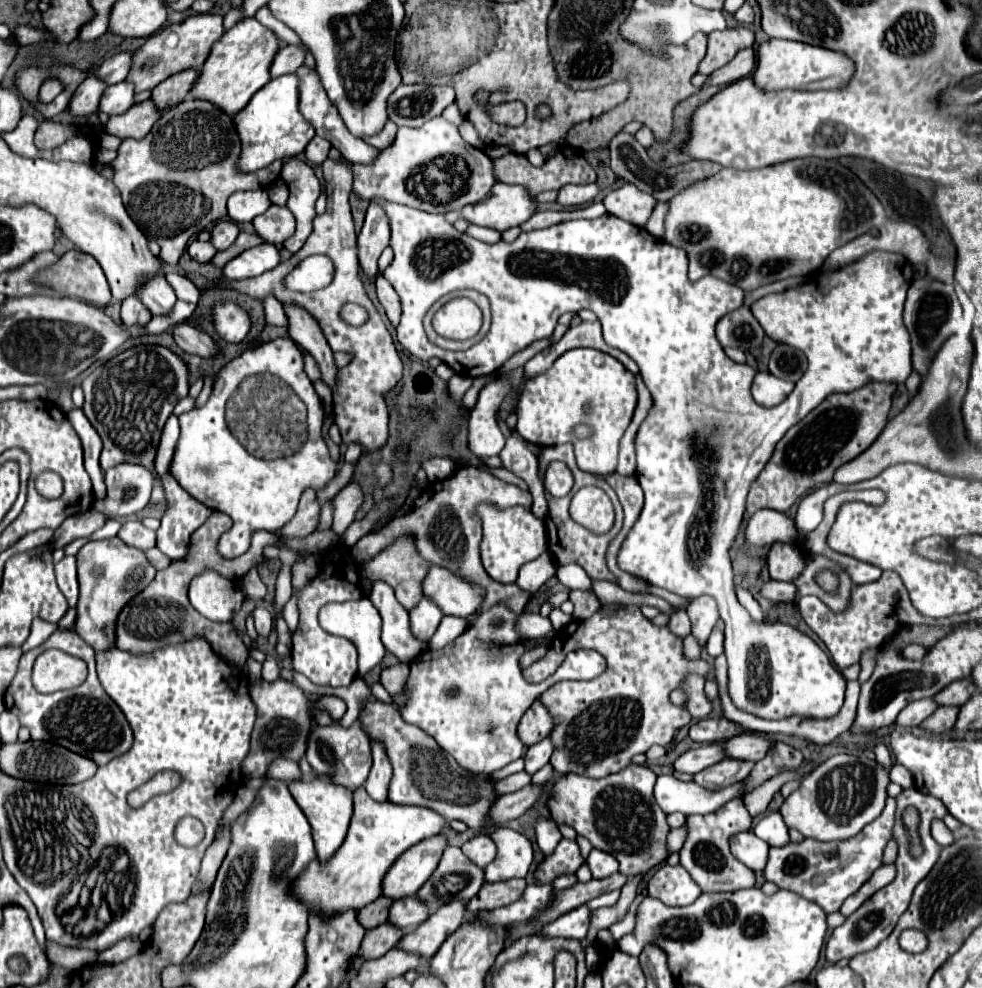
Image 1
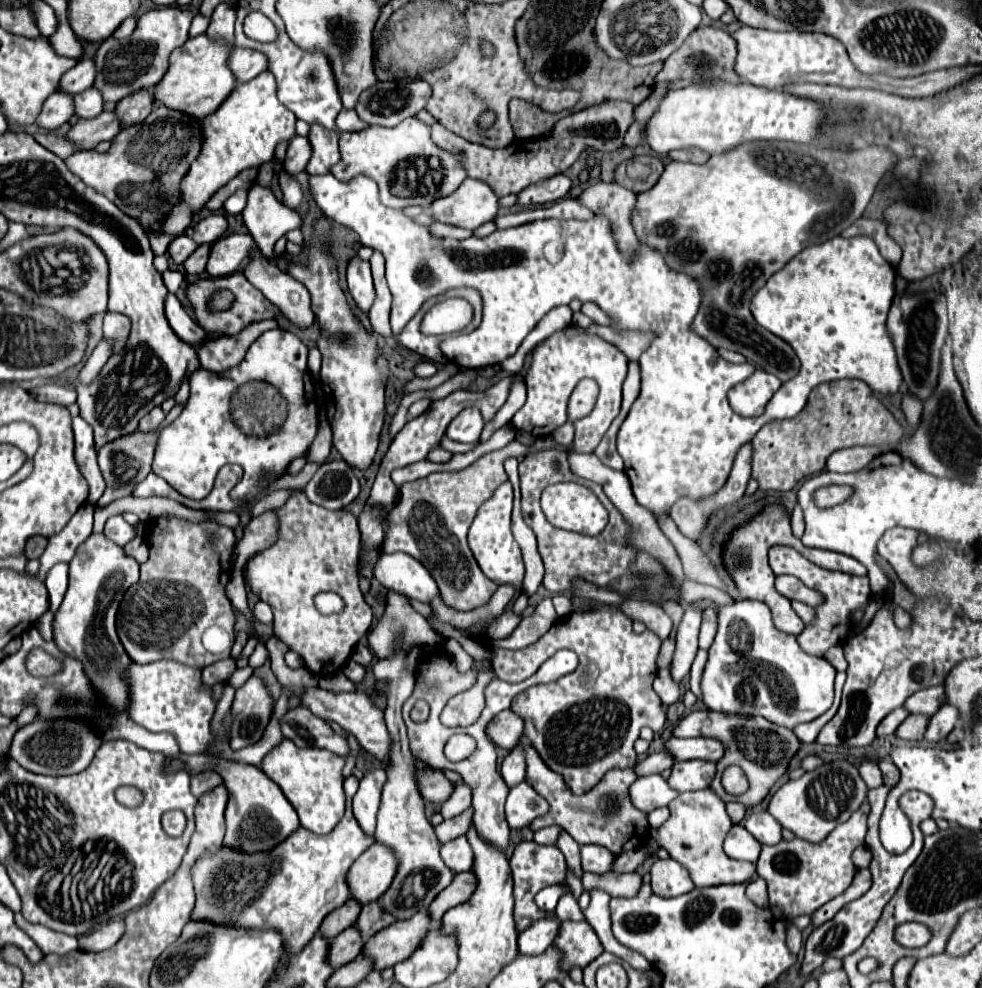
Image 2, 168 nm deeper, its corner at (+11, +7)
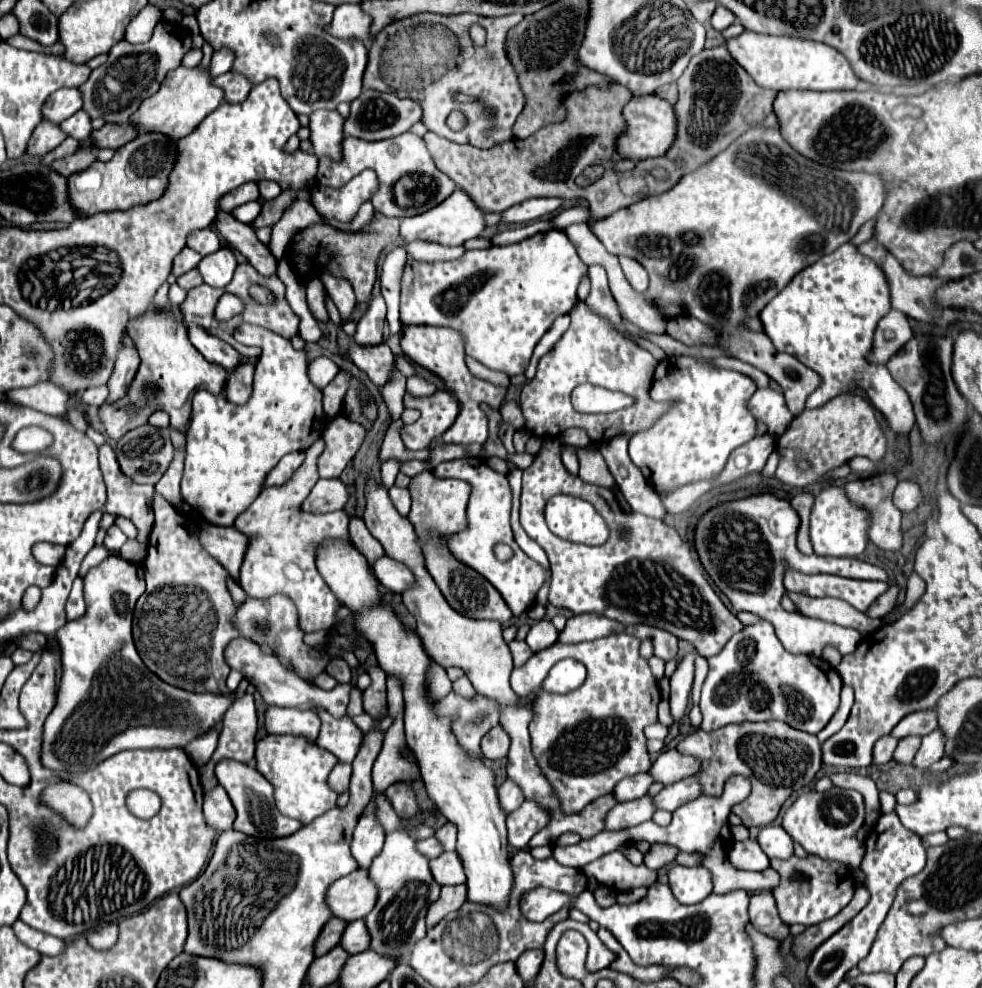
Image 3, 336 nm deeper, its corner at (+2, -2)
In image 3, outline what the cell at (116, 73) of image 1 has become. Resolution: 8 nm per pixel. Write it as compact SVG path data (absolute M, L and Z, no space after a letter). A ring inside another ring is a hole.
M60 88L44 102L44 120L52 120L52 124L60 124L70 118L74 112L82 108L82 96L78 88Z

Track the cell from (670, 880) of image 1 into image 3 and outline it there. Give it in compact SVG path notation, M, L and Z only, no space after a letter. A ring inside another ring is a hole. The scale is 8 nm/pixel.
M678 866L668 872L670 888L680 904L698 904L712 892L712 876L704 866Z

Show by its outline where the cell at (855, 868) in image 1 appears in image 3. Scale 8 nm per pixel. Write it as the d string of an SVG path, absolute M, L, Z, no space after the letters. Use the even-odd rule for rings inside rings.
M792 856L788 860L770 860L770 866L780 874L780 886L772 890L772 896L778 906L778 914L782 922L792 924L820 924L832 916L836 916L854 896L854 878L852 872L840 864L822 860L818 856L798 858Z

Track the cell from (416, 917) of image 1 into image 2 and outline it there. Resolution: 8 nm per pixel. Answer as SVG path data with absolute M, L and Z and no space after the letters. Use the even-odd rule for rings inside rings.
M371 901L371 903L363 905L363 911L361 911L355 927L359 927L363 939L369 939L377 931L389 927L391 923L395 923L395 915L387 915L387 911L383 911L383 907L379 907L379 901Z

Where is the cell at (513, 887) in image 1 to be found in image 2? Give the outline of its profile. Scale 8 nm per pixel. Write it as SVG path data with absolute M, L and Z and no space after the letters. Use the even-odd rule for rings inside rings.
M473 871L457 873L455 879L453 879L453 883L447 889L443 889L435 897L435 901L431 903L431 907L429 907L429 911L431 911L431 927L435 929L439 925L441 915L445 911L449 911L451 907L465 903L471 897L471 893L475 893L475 873Z

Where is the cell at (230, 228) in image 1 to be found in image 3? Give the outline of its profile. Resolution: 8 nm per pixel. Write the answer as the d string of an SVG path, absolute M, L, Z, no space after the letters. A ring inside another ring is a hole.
M204 228L200 232L190 232L186 246L196 250L200 256L208 256L208 254L220 250L220 238L212 228Z

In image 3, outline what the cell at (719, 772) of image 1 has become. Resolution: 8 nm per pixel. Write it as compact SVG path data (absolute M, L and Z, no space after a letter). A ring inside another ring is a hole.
M684 778L676 784L664 786L652 800L656 804L658 810L668 810L674 812L678 806L694 800L700 796L700 784L696 782L696 778Z

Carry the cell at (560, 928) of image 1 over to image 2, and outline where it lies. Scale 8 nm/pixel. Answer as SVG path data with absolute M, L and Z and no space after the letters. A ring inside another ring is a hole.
M555 915L535 921L531 927L521 931L521 935L519 935L519 951L525 953L525 955L543 953L555 941L555 935L559 933L559 923L561 921Z

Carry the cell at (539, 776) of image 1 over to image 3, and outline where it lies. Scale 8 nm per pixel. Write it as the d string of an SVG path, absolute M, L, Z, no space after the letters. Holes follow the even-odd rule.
M524 802L516 812L506 816L506 828L508 828L508 844L522 850L528 846L530 838L546 826L550 814L542 808L538 808L534 802Z

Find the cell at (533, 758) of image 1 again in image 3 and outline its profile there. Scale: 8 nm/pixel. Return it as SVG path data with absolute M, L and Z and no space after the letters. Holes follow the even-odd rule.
M506 780L498 788L498 802L500 802L500 808L504 810L504 814L510 814L524 802L524 796L522 796L520 788L512 780Z

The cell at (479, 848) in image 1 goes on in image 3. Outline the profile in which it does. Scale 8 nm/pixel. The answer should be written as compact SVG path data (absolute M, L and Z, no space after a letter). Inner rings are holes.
M444 852L442 856L430 860L430 868L432 868L432 876L438 884L464 884L466 876L464 876L464 868L462 862L458 858L456 852Z

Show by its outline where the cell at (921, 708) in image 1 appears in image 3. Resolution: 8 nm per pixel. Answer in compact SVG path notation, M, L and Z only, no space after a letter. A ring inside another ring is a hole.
M890 734L888 736L882 736L876 744L874 744L874 750L872 750L872 764L886 764L892 760L892 754L894 754L894 748L896 748L898 740L892 738Z

